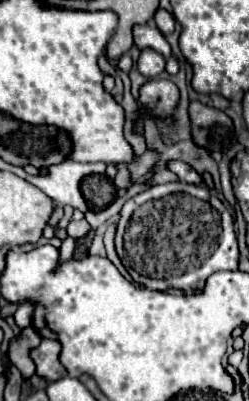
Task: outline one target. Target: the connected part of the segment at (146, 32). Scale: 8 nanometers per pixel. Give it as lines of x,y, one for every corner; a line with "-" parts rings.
143,24
143,26
135,26
133,30
133,38
135,38
135,46
139,48
139,52
151,48
155,52
159,52
165,58
171,58
171,46
165,40
165,36
153,26
153,24

